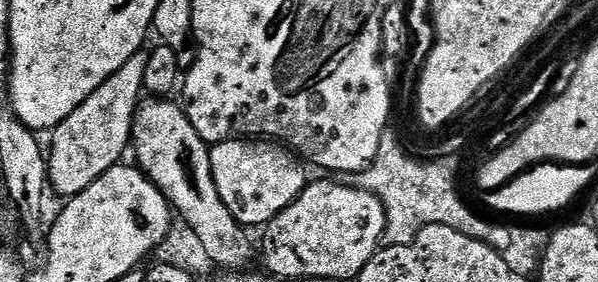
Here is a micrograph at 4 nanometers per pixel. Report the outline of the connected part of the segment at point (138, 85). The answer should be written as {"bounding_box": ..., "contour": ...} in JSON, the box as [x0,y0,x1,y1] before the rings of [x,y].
{"bounding_box":[47,51,149,199],"contour":[[[142,51],[135,54],[131,59],[127,59],[127,63],[123,63],[119,71],[115,71],[115,75],[111,75],[95,91],[91,91],[91,95],[87,95],[87,99],[83,99],[83,103],[79,103],[79,107],[75,107],[75,111],[67,115],[67,119],[63,119],[51,130],[53,142],[47,145],[49,184],[52,192],[57,192],[61,199],[68,199],[87,191],[87,187],[91,187],[91,183],[95,183],[99,175],[106,173],[112,165],[118,164],[124,158],[121,156],[124,155],[125,149],[127,153],[131,145],[133,120],[137,114],[137,107],[143,100],[148,70],[149,53]]]}

